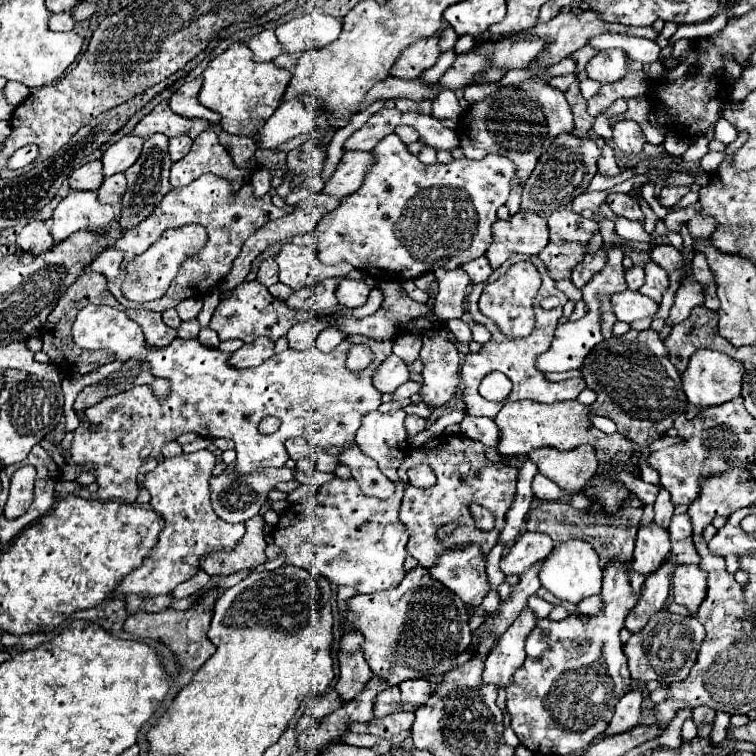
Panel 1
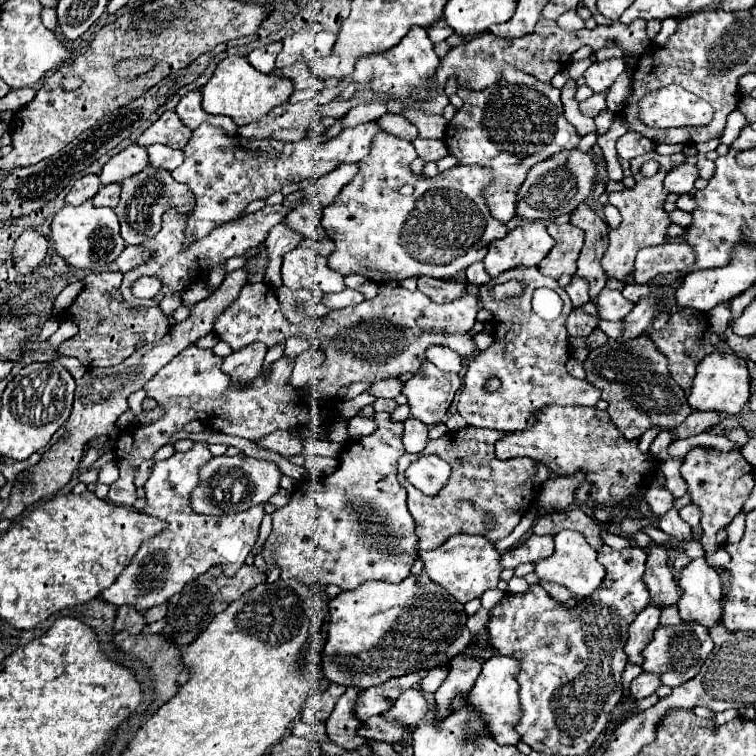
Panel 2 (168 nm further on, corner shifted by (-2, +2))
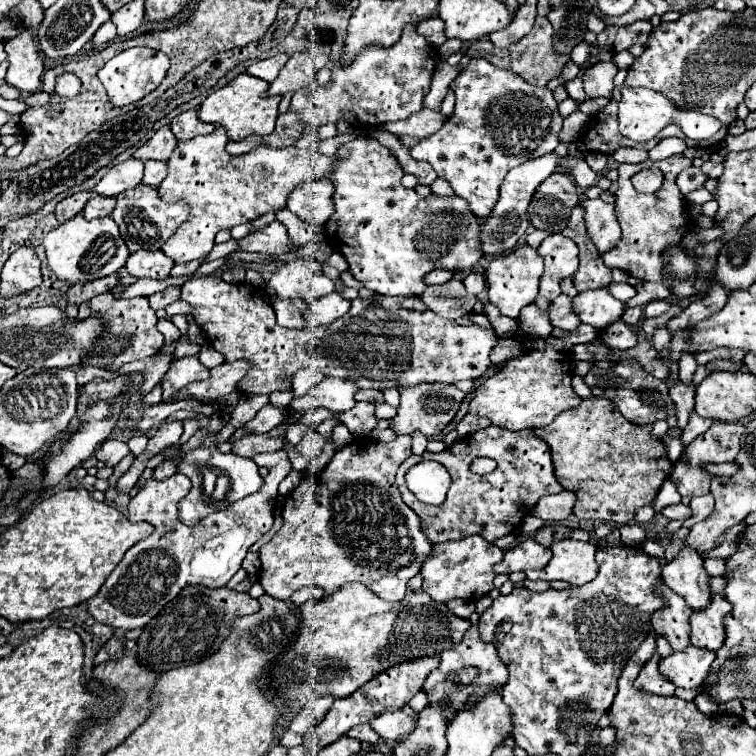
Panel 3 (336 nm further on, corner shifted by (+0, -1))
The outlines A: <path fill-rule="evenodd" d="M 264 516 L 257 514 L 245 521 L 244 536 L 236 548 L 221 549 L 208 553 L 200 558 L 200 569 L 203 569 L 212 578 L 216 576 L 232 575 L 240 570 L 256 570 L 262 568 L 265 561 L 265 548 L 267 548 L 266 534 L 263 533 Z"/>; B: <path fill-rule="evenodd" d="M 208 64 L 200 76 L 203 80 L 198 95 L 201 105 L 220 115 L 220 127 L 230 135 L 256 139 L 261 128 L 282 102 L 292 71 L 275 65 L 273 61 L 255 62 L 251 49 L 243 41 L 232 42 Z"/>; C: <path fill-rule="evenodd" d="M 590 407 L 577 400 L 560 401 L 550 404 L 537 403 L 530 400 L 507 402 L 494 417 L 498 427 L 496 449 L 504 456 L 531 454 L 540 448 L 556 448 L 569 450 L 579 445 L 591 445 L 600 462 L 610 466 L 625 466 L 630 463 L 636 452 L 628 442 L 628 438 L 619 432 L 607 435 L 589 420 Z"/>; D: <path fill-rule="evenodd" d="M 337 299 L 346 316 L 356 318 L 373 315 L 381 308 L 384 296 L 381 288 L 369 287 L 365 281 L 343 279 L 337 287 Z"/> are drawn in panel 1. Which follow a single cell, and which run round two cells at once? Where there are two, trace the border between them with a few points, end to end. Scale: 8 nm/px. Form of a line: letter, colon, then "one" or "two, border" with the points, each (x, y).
A: one
B: one
C: one
D: two, border (371, 289), (362, 304), (344, 309)

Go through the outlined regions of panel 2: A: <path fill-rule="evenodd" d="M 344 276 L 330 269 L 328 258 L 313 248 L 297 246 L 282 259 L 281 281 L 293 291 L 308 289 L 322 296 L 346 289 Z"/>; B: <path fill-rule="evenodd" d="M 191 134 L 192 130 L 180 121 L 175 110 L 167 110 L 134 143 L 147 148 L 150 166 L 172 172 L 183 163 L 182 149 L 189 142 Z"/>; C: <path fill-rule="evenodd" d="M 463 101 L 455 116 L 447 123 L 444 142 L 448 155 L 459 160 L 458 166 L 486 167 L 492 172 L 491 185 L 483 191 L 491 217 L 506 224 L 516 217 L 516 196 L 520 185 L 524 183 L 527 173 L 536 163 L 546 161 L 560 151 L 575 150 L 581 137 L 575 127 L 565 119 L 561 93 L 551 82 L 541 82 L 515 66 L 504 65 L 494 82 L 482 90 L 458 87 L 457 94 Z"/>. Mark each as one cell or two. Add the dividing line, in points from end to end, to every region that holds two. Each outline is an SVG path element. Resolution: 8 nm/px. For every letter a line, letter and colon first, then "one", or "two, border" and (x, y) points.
A: one
B: two, border (147, 148), (151, 144), (159, 143), (181, 150)
C: one

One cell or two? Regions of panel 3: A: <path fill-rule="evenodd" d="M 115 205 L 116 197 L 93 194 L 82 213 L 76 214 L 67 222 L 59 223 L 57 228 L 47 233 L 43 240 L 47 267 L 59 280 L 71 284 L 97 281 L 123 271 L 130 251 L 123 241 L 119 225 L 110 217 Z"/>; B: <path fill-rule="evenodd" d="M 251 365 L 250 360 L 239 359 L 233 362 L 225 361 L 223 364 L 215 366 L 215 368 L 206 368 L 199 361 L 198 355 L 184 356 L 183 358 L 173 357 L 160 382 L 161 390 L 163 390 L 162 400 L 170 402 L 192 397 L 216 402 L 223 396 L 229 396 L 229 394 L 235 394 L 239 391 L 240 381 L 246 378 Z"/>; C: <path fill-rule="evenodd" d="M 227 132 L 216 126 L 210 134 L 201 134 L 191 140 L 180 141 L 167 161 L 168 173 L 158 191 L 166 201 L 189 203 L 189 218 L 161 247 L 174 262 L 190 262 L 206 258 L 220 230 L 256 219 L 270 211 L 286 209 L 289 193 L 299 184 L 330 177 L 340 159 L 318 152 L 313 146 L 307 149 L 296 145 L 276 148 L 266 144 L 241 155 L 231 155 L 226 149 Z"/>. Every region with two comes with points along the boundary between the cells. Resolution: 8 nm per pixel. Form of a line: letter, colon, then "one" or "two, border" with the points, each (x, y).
A: two, border (82, 213), (89, 219), (109, 216)
B: two, border (210, 368), (207, 379), (192, 381), (178, 393), (178, 398)
C: one

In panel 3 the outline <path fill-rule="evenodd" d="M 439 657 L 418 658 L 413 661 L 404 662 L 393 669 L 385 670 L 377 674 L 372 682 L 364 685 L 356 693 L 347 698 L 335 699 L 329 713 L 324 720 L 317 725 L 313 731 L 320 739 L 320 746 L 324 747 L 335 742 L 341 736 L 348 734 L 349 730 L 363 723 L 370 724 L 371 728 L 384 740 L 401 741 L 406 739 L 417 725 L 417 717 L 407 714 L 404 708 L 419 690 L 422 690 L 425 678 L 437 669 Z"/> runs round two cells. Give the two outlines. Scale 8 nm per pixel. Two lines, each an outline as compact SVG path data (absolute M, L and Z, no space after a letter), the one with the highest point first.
M439 657L418 658L404 662L400 666L377 674L372 682L368 682L368 685L356 690L356 693L351 696L335 699L324 720L313 729L320 739L320 746L324 747L335 742L341 736L348 734L353 727L368 723L379 714L404 708L410 702L409 700L422 690L425 678L437 669L438 663Z
M407 708L388 711L373 717L369 720L371 728L384 740L401 741L406 739L417 725L417 717L411 716L405 712Z

